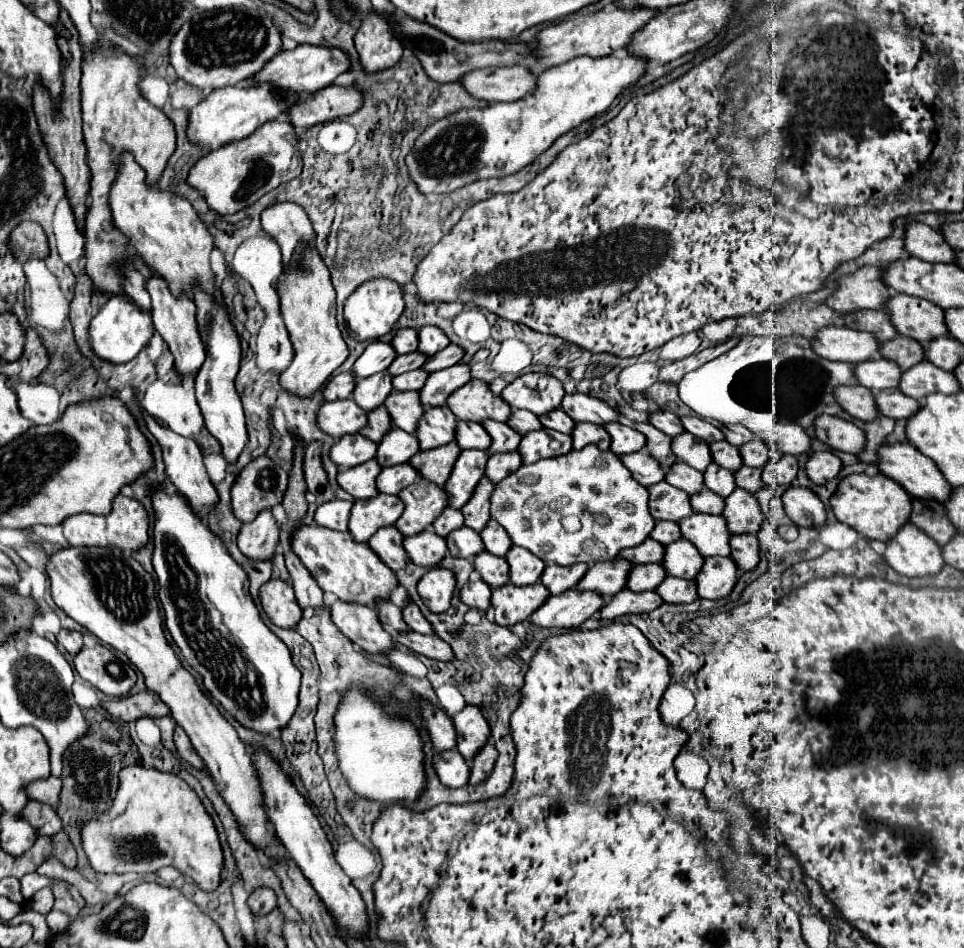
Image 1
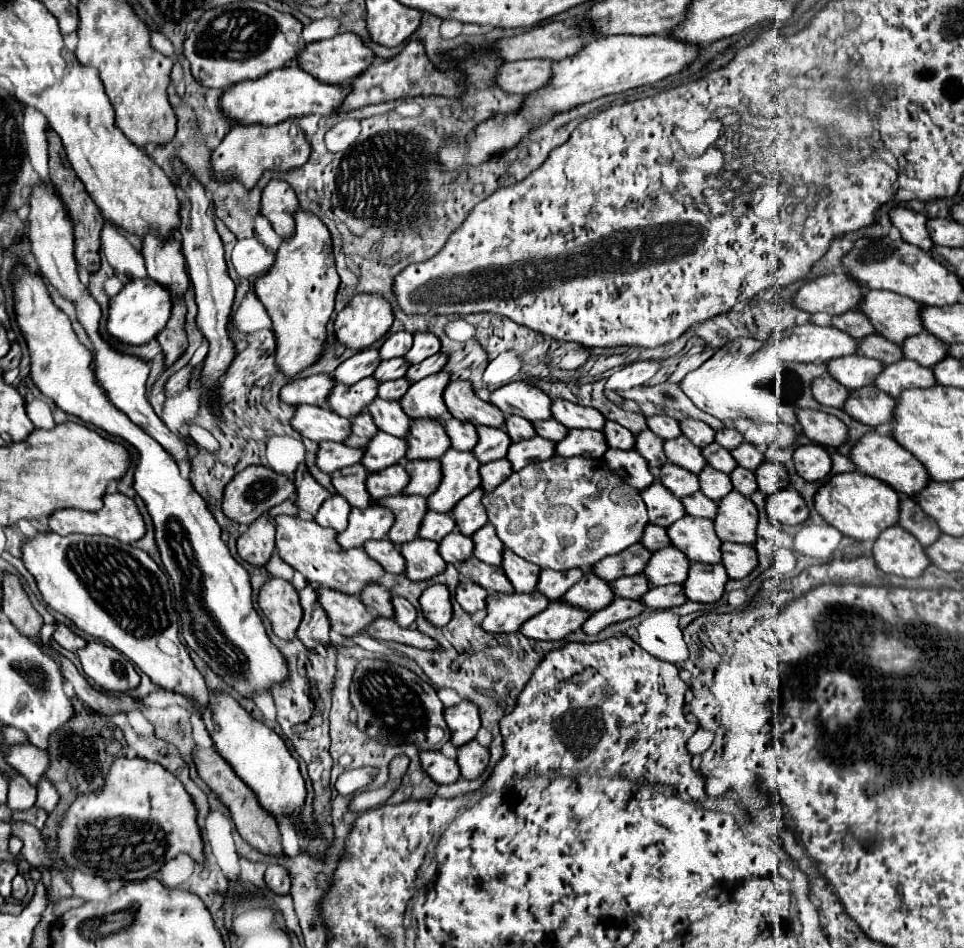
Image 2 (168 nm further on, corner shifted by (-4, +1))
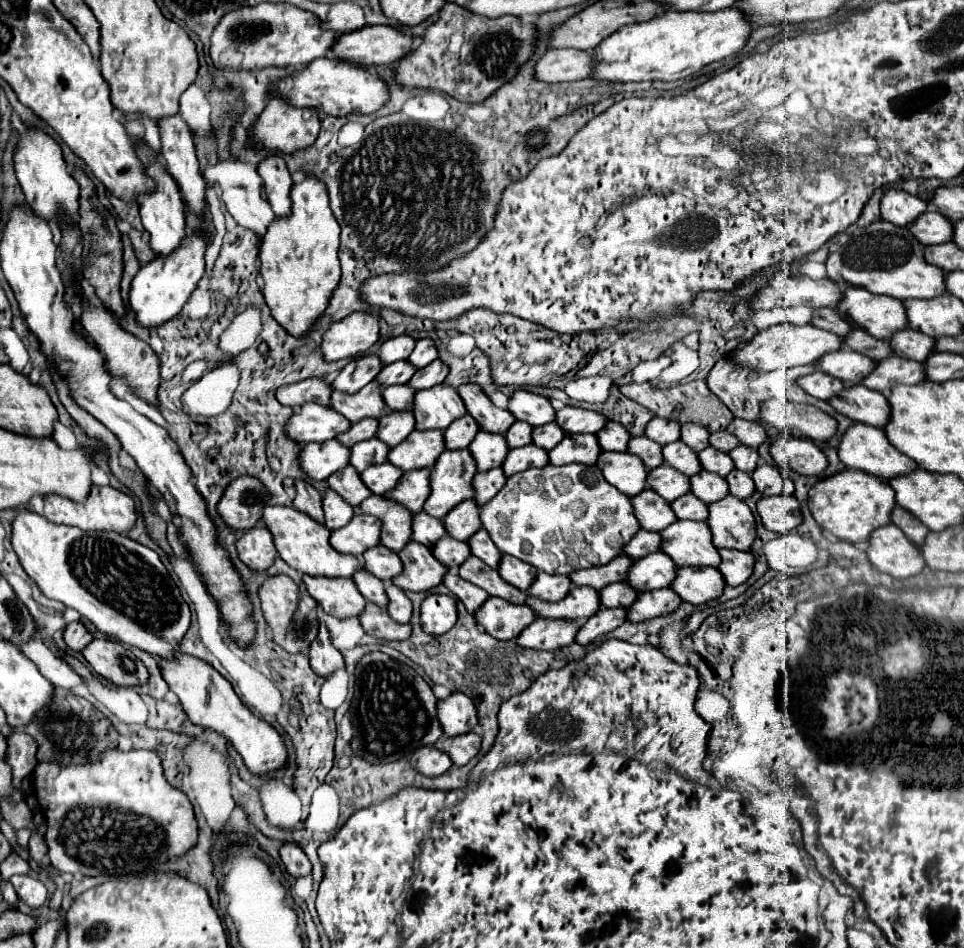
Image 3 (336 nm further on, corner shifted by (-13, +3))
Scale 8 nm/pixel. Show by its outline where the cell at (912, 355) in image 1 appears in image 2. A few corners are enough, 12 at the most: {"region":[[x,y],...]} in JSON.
{"region":[[881,335],[861,339],[865,357],[891,365],[905,359],[903,347]]}

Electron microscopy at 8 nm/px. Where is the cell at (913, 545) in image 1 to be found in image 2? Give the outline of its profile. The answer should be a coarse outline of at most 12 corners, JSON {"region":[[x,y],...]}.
{"region":[[899,525],[873,545],[881,571],[921,577],[931,565],[923,545]]}

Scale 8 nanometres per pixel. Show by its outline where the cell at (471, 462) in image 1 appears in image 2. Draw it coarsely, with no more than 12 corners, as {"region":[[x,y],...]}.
{"region":[[445,451],[429,509],[449,513],[479,487],[471,451]]}

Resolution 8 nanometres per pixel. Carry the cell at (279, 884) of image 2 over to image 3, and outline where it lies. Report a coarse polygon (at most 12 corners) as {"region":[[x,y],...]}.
{"region":[[298,843],[280,849],[292,877],[310,875],[312,865]]}

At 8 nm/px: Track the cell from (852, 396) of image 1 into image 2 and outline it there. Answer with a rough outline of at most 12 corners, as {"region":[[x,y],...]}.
{"region":[[831,375],[815,379],[813,397],[827,407],[843,407],[847,387]]}

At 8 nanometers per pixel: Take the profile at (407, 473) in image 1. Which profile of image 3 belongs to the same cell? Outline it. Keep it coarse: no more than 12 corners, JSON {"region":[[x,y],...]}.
{"region":[[392,463],[368,467],[360,477],[374,495],[396,487],[402,471]]}

